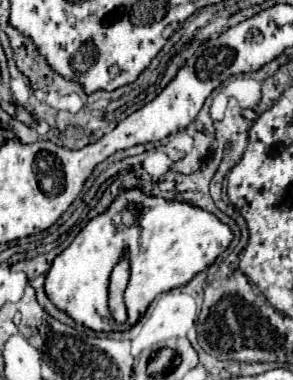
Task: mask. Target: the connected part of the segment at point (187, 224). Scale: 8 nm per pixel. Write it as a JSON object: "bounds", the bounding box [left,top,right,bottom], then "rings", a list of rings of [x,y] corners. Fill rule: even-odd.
{"bounds":[46,189,232,331],"rings":[[[128,189],[120,193],[112,205],[88,221],[88,225],[74,237],[74,241],[64,249],[52,263],[48,275],[46,275],[46,295],[48,299],[62,311],[66,311],[76,323],[92,329],[92,331],[122,331],[130,329],[148,309],[148,305],[154,301],[156,295],[186,285],[194,275],[210,267],[218,255],[222,255],[232,241],[232,231],[228,225],[224,225],[216,215],[192,207],[182,201],[168,201],[162,197],[150,197],[142,193],[140,189]],[[120,259],[130,261],[130,283],[126,287],[126,309],[128,309],[128,321],[116,323],[108,309],[108,285],[110,285],[110,273],[114,265]]]}

